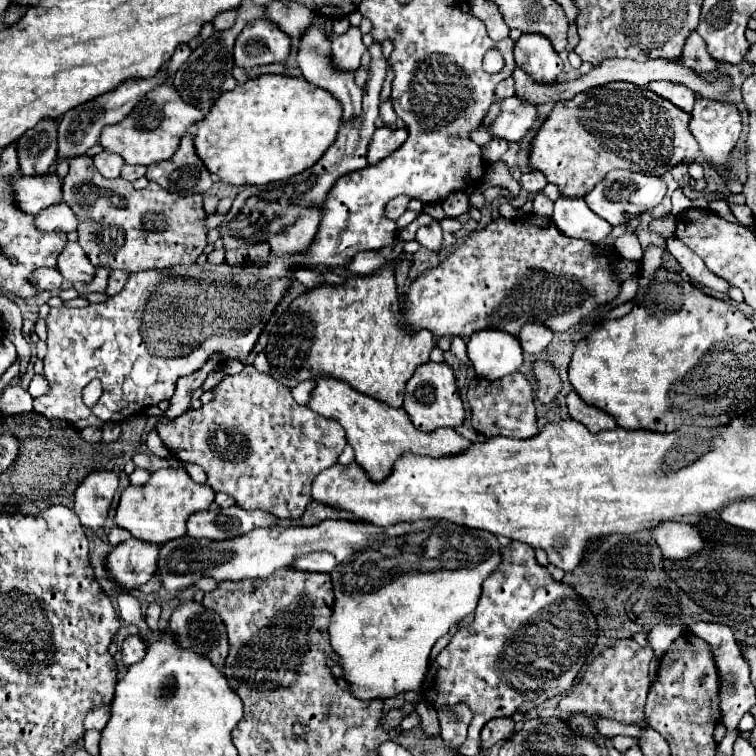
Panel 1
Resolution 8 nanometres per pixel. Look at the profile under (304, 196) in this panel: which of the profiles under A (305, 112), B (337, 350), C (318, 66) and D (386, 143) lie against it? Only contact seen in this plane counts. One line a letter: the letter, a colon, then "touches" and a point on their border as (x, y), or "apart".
A: touches (302, 170)
B: apart
C: touches (361, 109)
D: touches (369, 145)

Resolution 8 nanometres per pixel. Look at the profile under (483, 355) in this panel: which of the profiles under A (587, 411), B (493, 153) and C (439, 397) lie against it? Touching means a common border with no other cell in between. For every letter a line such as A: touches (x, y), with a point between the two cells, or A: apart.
A: apart
B: apart
C: apart

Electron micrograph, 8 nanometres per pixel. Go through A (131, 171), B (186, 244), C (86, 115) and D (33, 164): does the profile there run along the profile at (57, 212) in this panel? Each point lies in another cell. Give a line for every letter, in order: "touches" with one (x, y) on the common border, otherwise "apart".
A: apart
B: touches (73, 213)
C: apart
D: apart

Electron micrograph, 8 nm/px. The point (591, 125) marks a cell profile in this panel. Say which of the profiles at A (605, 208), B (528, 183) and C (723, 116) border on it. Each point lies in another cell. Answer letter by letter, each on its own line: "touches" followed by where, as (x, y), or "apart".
A: touches (624, 169)
B: touches (542, 173)
C: touches (694, 136)

